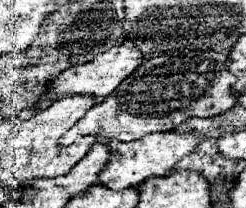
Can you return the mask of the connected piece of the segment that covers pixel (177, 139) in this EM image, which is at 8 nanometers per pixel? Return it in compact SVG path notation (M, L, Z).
M160 132L160 134L148 134L136 142L120 142L110 140L110 162L100 170L98 184L110 188L110 190L124 190L134 188L140 182L144 182L148 176L164 176L168 174L178 160L182 160L188 152L196 150L196 146L202 142L202 136L198 134L178 134L178 132Z

